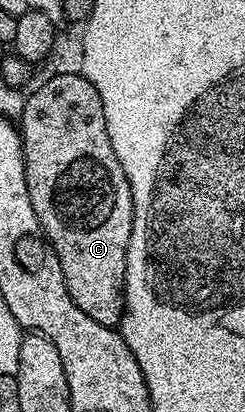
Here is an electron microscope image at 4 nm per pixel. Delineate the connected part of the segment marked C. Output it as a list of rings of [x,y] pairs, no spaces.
[[[82,72],[59,73],[26,94],[23,112],[17,121],[19,134],[23,137],[25,159],[25,183],[29,187],[29,199],[33,199],[33,211],[37,211],[39,227],[43,236],[53,247],[65,275],[65,287],[89,315],[102,325],[118,326],[123,320],[123,285],[127,266],[129,235],[133,231],[133,195],[121,171],[121,163],[109,143],[109,131],[105,123],[105,107],[97,87],[85,79]]]

